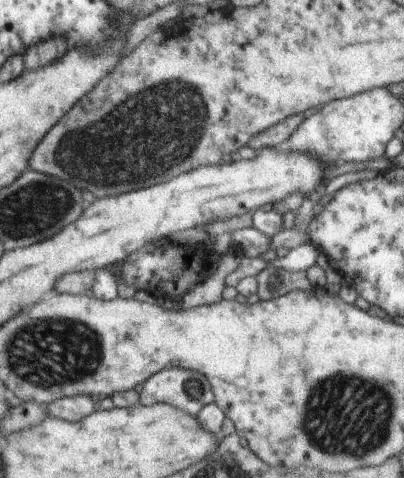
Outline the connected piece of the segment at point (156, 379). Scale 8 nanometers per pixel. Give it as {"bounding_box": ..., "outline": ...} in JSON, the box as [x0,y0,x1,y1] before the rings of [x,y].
{"bounding_box":[138,366,214,416],"outline":[[[171,366],[150,375],[142,383],[138,404],[167,404],[193,416],[213,402],[214,394],[211,394],[209,385],[202,373]]]}

